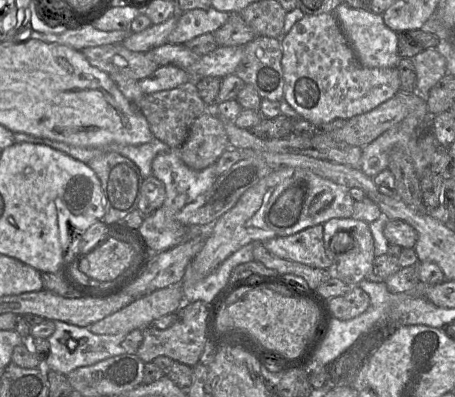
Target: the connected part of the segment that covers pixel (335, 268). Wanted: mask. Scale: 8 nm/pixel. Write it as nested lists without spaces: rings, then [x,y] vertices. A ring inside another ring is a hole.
[[[333,218],[323,224],[325,252],[331,260],[327,269],[331,278],[336,278],[349,286],[356,286],[365,279],[374,261],[374,241],[369,225],[353,218]]]

